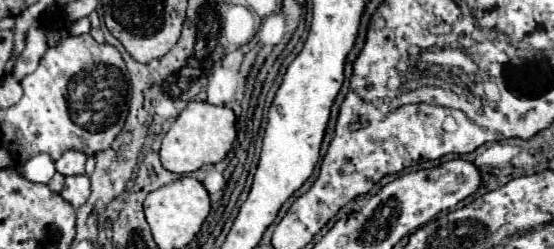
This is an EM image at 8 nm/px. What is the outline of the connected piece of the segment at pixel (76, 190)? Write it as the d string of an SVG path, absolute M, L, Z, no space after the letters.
M86 174L84 176L68 176L60 196L66 202L70 202L74 208L80 208L82 204L86 204L86 200L90 196L90 180L88 180L88 176Z

